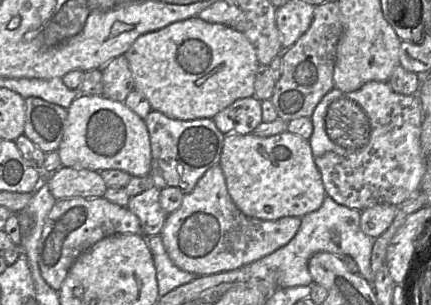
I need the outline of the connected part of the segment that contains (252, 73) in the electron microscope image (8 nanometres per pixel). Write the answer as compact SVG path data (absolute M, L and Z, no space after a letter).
M197 16L187 20L175 22L165 28L138 37L124 56L127 59L129 69L134 80L134 90L137 90L147 98L152 110L161 112L170 118L184 121L203 118L213 119L216 114L234 103L236 100L254 96L254 82L258 67L260 66L255 48L241 32L220 23L205 22L199 19Z

